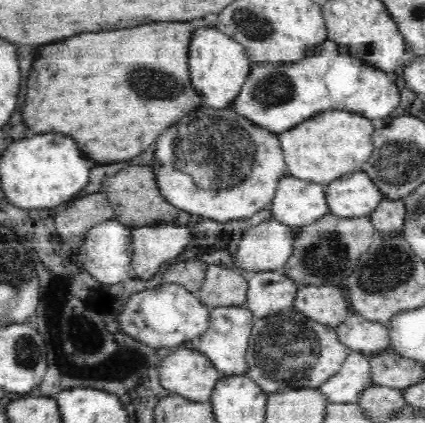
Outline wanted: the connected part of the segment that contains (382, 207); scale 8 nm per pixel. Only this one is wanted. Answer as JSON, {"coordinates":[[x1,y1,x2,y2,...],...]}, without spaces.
{"coordinates":[[383,198,369,218,382,238,390,239,402,236,406,219,405,203,402,200,388,201]]}

